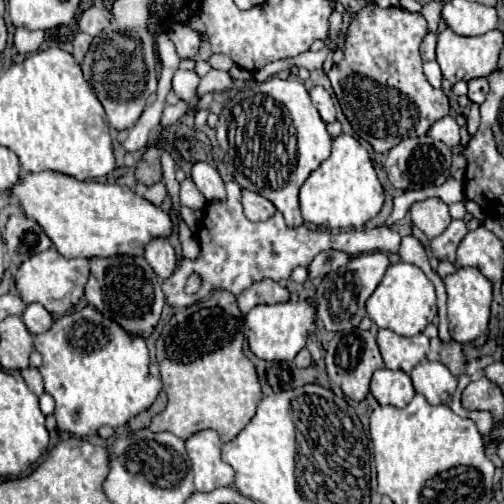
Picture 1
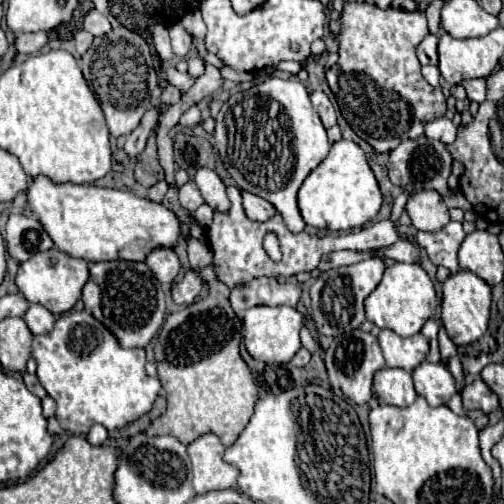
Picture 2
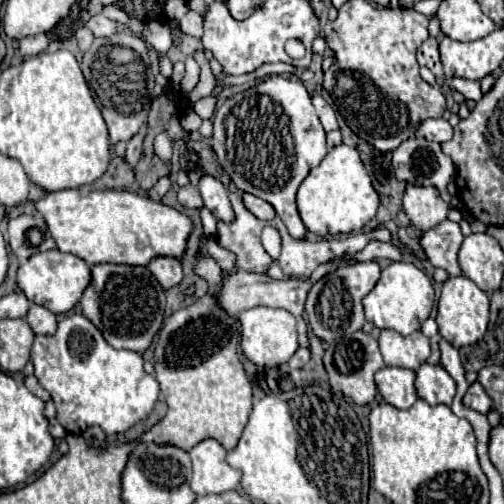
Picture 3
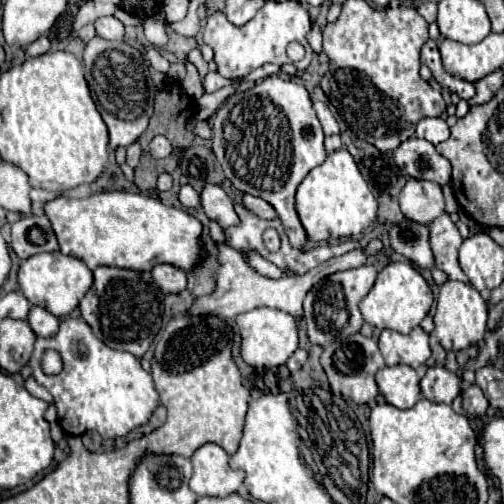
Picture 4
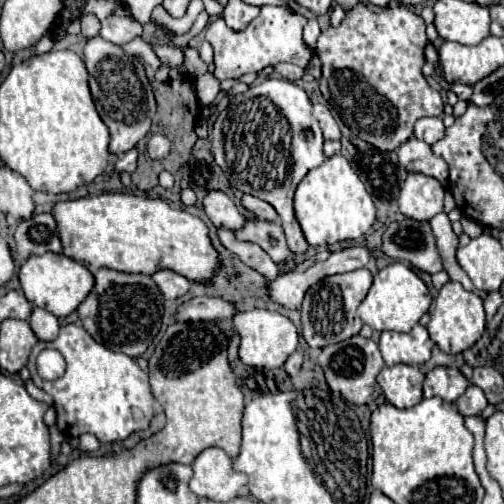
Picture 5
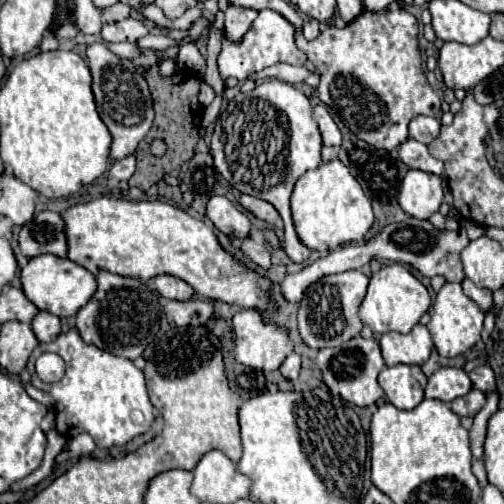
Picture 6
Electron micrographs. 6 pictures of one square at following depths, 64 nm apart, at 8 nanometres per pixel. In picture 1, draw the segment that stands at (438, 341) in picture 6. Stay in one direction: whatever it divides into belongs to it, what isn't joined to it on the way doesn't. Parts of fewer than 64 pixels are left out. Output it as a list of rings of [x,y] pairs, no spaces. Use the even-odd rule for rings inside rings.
[[[458,268],[454,274],[444,278],[448,292],[448,322],[450,336],[456,342],[472,342],[488,330],[490,304],[492,304],[492,282],[478,268]]]

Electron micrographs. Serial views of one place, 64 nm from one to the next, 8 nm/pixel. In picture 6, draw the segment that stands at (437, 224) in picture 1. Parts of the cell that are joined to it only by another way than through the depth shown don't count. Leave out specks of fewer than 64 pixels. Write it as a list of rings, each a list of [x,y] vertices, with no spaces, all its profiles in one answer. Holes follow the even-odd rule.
[[[408,170],[398,196],[400,208],[406,214],[418,220],[428,220],[440,208],[442,200],[444,188],[438,176],[420,170]]]

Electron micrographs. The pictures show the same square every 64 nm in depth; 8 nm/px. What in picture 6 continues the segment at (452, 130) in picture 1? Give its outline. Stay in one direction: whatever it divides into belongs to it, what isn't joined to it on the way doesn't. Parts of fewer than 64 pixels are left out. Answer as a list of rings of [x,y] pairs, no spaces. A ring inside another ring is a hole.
[[[416,116],[416,120],[412,120],[410,124],[410,136],[414,140],[420,140],[424,144],[430,144],[432,140],[438,138],[440,134],[440,120],[432,118],[432,116]]]

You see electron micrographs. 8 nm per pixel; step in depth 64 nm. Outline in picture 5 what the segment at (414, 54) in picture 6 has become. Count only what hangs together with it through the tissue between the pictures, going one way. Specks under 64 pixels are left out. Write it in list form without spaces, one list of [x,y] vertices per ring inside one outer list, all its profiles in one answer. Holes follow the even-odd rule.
[[[356,4],[354,8],[350,8],[346,14],[344,14],[344,20],[342,20],[342,24],[338,26],[338,28],[334,28],[334,26],[328,26],[324,32],[322,32],[322,36],[320,36],[320,40],[318,40],[318,44],[316,44],[316,48],[312,50],[316,56],[320,56],[320,60],[322,60],[322,80],[320,80],[320,92],[322,92],[322,96],[328,100],[328,104],[332,106],[332,108],[336,108],[336,112],[338,112],[338,116],[342,118],[342,122],[358,136],[358,138],[362,138],[362,140],[366,140],[368,144],[372,144],[372,146],[376,146],[376,148],[380,148],[380,150],[396,150],[404,140],[408,140],[412,134],[414,134],[414,124],[416,124],[416,120],[418,118],[422,118],[422,116],[442,116],[444,114],[444,102],[442,102],[442,96],[440,96],[440,92],[438,90],[434,90],[428,82],[426,82],[426,78],[422,76],[422,66],[424,66],[424,46],[428,44],[428,38],[426,38],[426,24],[424,24],[424,20],[422,20],[422,16],[418,16],[416,12],[412,12],[410,8],[406,8],[406,6],[402,6],[402,4],[396,4],[396,6],[386,6],[386,8],[370,8],[370,6],[366,6],[366,4]]]

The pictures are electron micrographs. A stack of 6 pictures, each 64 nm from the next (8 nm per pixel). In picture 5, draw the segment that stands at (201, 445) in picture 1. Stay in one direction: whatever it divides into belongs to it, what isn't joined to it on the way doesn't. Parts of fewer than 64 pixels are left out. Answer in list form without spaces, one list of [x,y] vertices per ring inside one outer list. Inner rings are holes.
[[[206,448],[192,462],[194,476],[190,480],[190,490],[198,498],[210,498],[228,502],[238,496],[240,488],[248,482],[242,472],[232,468],[230,456],[222,448]]]

